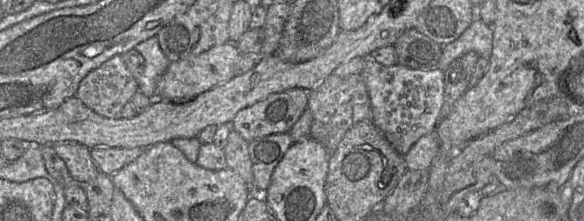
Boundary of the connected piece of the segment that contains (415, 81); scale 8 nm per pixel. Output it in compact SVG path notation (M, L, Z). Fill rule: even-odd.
M364 57L361 76L365 82L372 111L372 122L388 142L404 156L422 136L431 133L439 121L444 98L444 71L417 70L395 64L384 66Z

